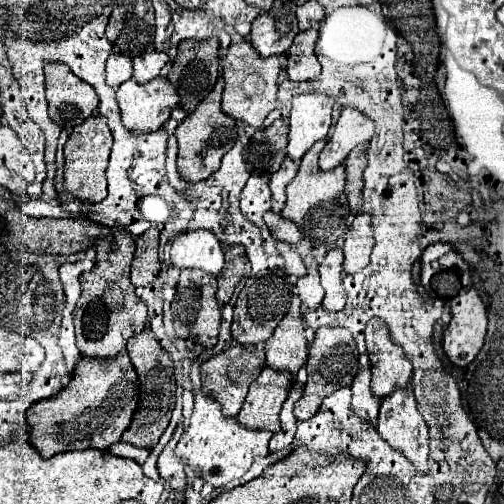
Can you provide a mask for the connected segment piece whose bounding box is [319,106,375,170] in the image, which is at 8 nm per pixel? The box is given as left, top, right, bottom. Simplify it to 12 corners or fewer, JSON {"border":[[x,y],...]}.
{"border":[[343,108],[319,156],[321,170],[339,166],[357,144],[369,142],[375,122]]}

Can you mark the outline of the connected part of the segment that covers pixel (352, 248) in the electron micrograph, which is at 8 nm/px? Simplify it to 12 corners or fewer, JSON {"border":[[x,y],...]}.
{"border":[[357,214],[345,234],[343,272],[369,264],[371,214]]}

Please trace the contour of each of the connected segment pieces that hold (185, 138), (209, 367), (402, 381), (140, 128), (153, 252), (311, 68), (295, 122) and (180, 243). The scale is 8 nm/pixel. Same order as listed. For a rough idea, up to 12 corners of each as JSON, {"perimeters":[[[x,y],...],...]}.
{"perimeters":[[[225,80],[175,130],[189,182],[219,170],[237,140]],[[263,344],[203,362],[203,390],[237,416],[265,364]],[[381,318],[369,320],[365,342],[371,388],[385,398],[407,386],[413,366]],[[167,78],[117,90],[123,126],[131,132],[163,128],[179,104]],[[159,228],[137,238],[133,286],[147,286],[161,270]],[[317,28],[299,32],[287,54],[287,78],[321,74],[313,52]],[[293,96],[287,154],[303,154],[329,134],[335,98]],[[199,228],[173,238],[171,264],[219,274],[223,246]]]}

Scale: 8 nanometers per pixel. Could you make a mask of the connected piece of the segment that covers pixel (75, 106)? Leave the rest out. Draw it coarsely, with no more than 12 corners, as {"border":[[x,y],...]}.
{"border":[[45,62],[53,122],[77,126],[97,92],[69,66]]}

